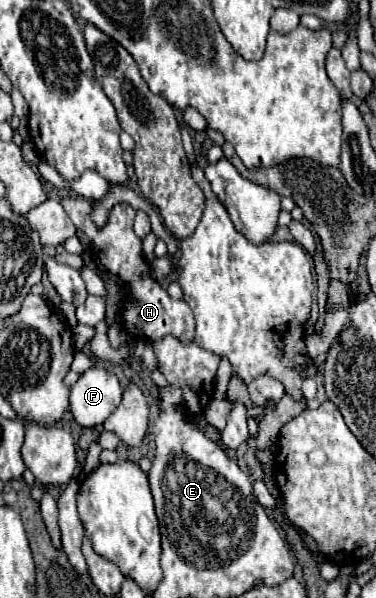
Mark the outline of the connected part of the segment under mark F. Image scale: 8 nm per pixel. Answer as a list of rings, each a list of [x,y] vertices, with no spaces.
[[[91,367],[71,387],[71,413],[81,427],[101,425],[121,403],[121,395],[123,385],[115,373],[105,367]]]

